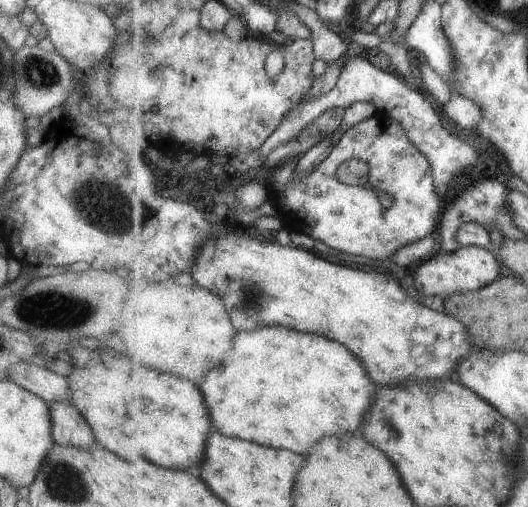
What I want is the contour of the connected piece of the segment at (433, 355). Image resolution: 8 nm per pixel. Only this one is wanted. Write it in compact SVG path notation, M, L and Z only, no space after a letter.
M242 228L236 234L209 240L192 265L192 274L201 287L210 289L224 299L239 331L257 329L265 323L277 323L301 331L321 333L329 339L341 341L357 357L361 357L369 369L369 375L379 385L399 385L411 379L448 380L454 376L461 360L480 349L472 341L465 322L447 311L439 312L422 305L403 289L401 281L393 275L335 265L333 261L319 259L311 251L281 245L274 238L270 241L253 239Z

